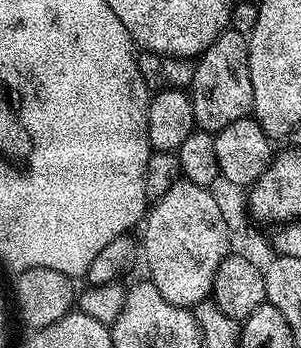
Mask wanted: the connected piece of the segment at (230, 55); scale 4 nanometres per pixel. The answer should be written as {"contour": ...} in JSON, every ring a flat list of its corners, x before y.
{"contour":[[226,30,219,34,219,38,215,38,215,42,211,42,211,46,207,46,207,50,202,52,199,59,196,61,193,70,193,83,189,92,189,100,193,103,193,122,194,125,202,132,216,134,219,130,223,130,223,126,231,126,231,122,239,122,246,119,253,111,253,91,251,90,251,70,249,69,249,41,243,34]]}

